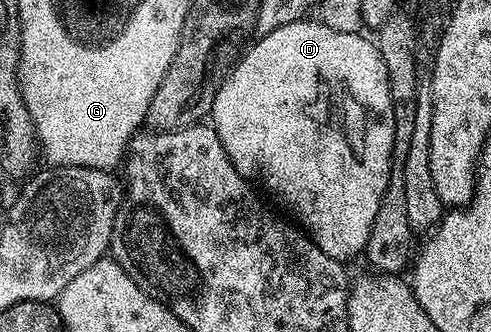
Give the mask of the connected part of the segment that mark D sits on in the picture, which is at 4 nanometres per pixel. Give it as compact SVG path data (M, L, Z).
M316 18L295 20L286 26L278 26L278 30L259 37L255 42L257 44L253 43L243 53L245 56L233 66L232 73L224 81L219 81L210 113L212 129L218 134L218 142L222 142L230 162L234 162L234 170L238 170L242 178L259 186L265 193L268 191L274 199L281 200L292 211L291 219L316 243L318 250L322 250L322 254L330 254L330 258L349 262L348 260L354 259L355 256L359 257L368 244L370 230L374 226L374 217L378 215L382 194L386 194L388 189L388 179L392 169L394 110L390 82L386 74L386 62L382 62L379 47L373 41L371 44L364 34L360 32L342 34L342 30L330 30L330 26L321 24Z

